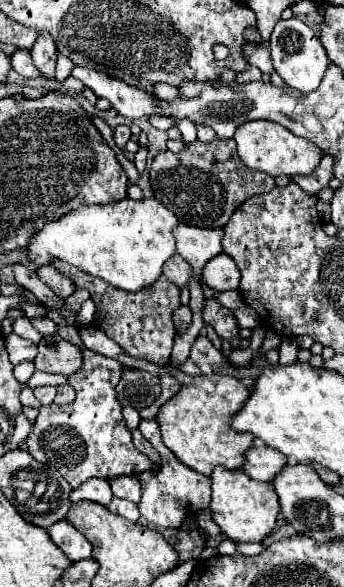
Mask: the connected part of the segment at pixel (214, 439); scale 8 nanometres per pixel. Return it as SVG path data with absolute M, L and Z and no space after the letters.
M209 374L195 376L191 384L181 386L181 390L167 400L155 420L159 424L163 444L189 468L209 476L215 466L237 470L243 464L243 454L251 448L253 438L249 432L235 432L231 428L231 416L243 406L249 396L249 388L241 386L235 376L229 374Z

